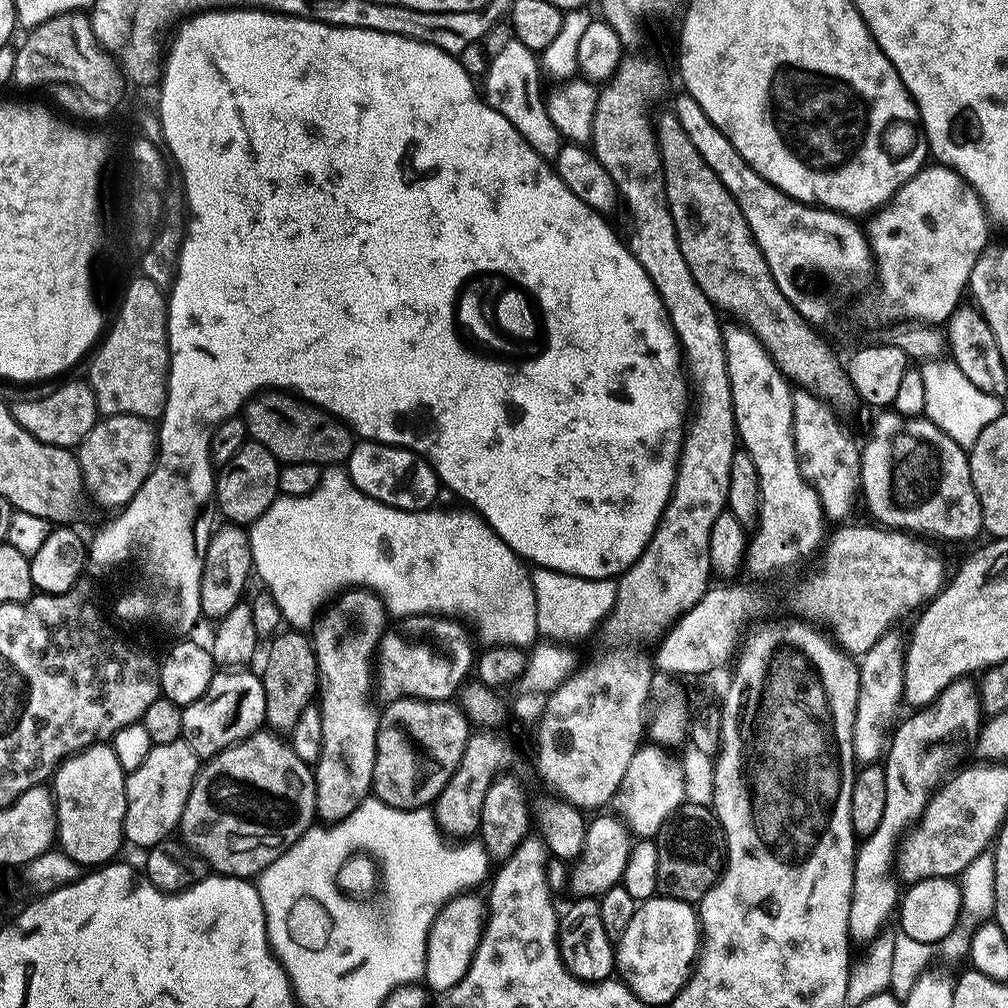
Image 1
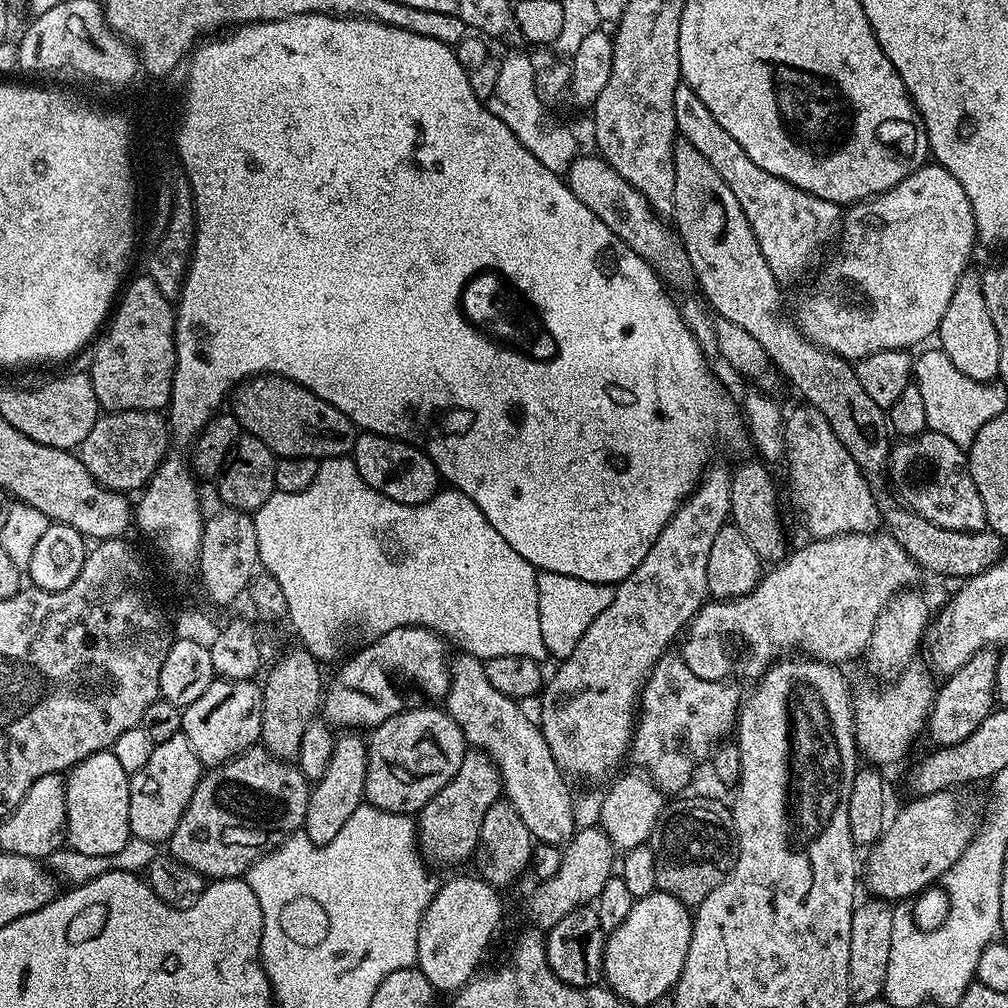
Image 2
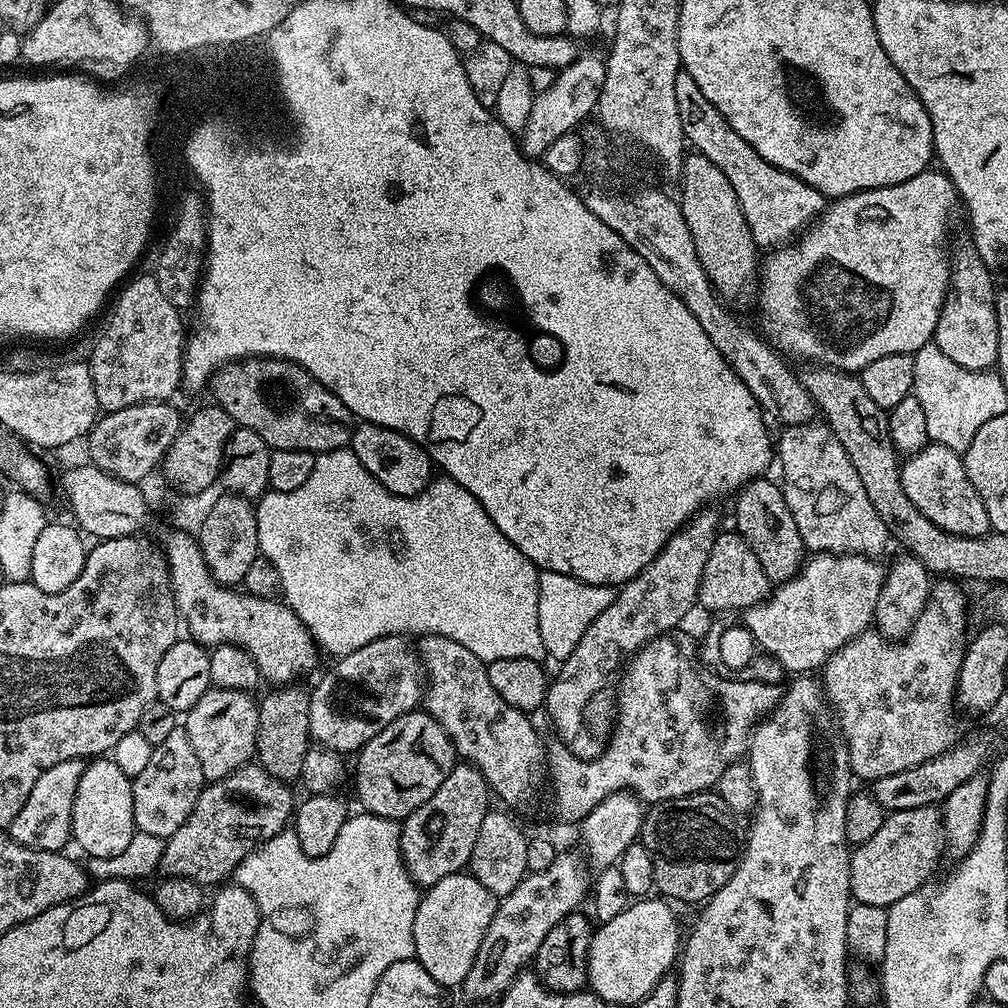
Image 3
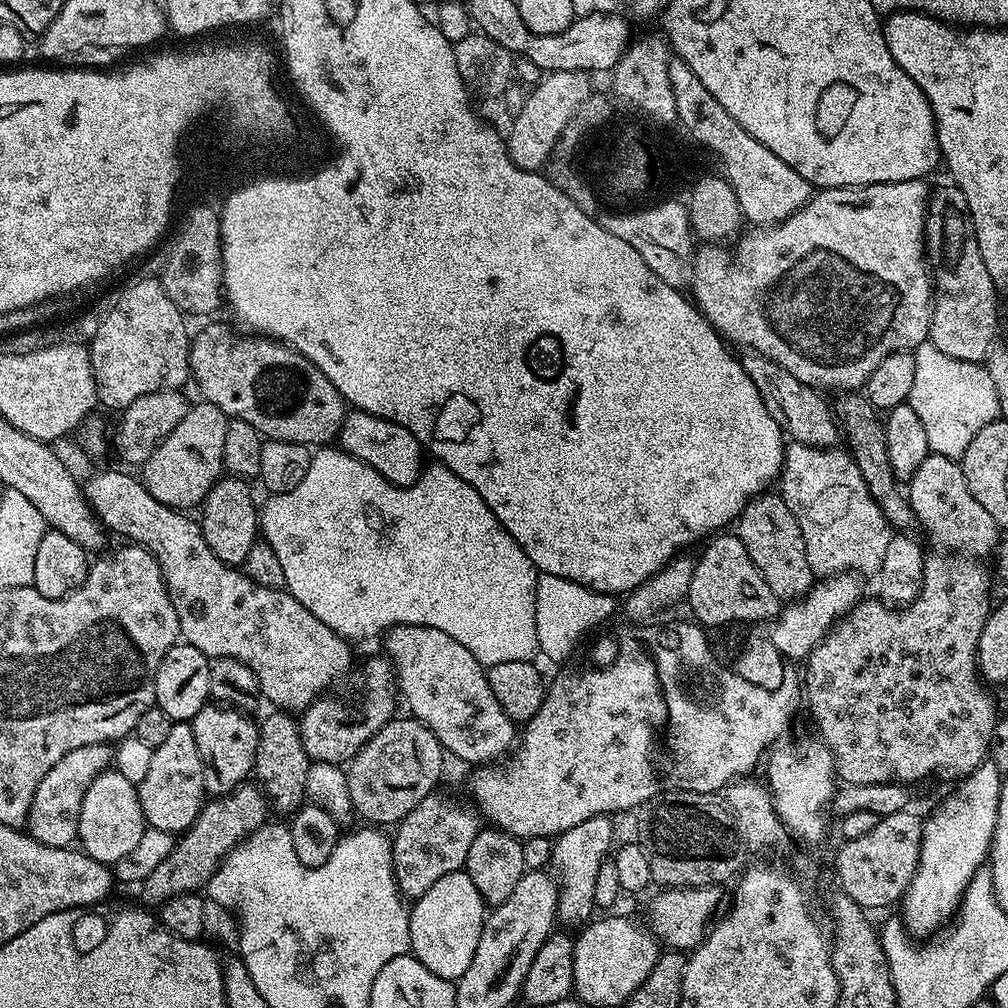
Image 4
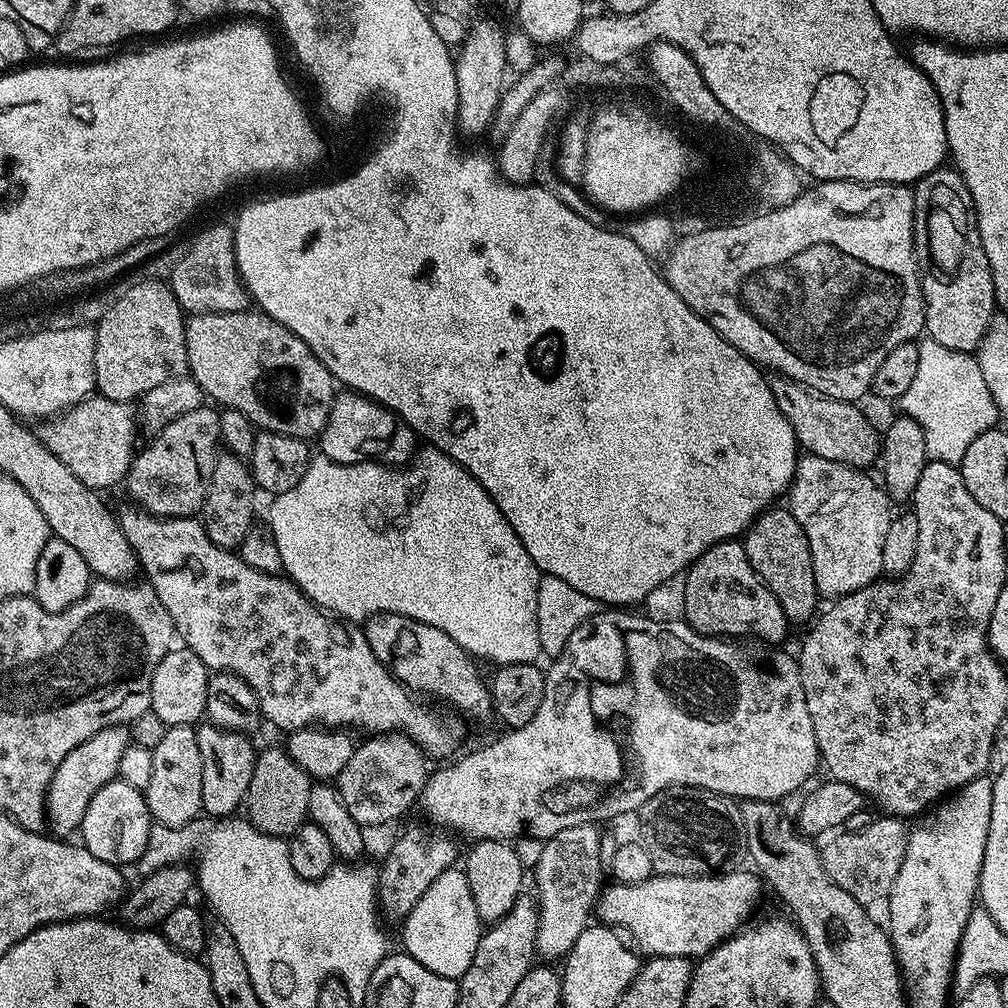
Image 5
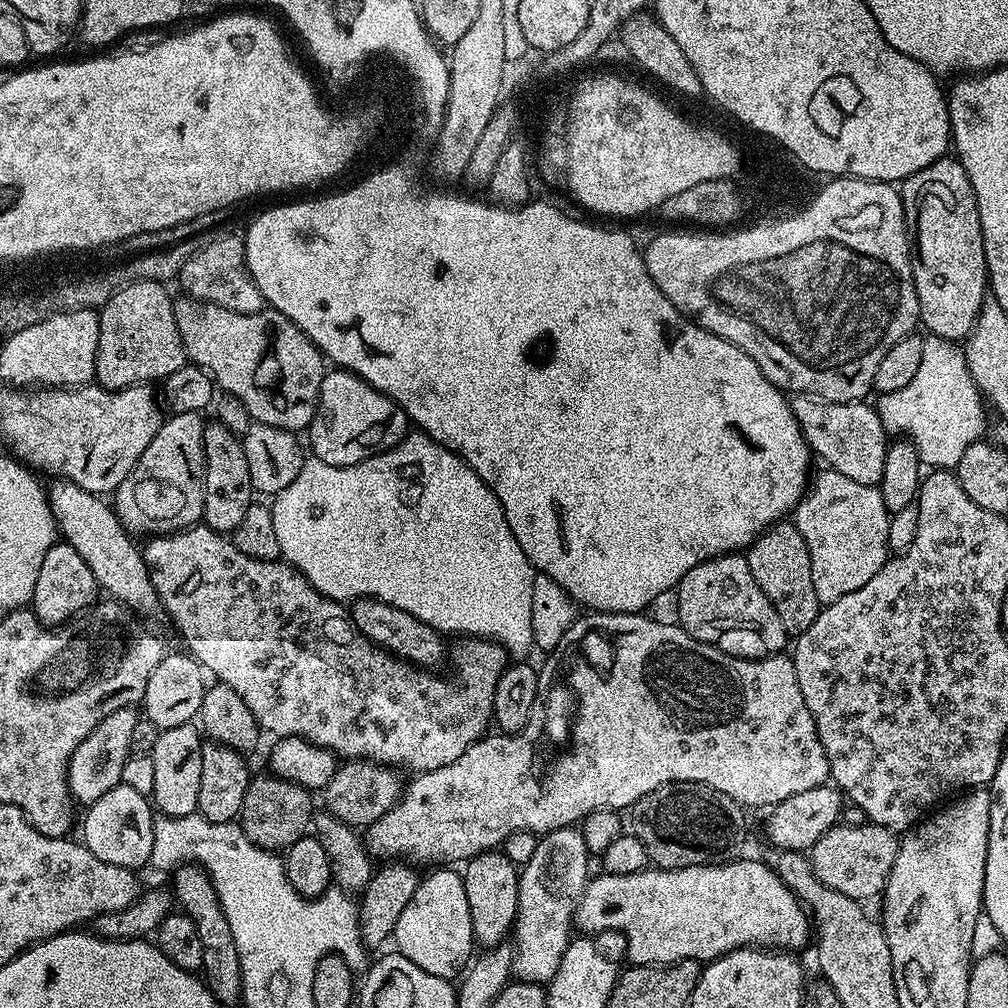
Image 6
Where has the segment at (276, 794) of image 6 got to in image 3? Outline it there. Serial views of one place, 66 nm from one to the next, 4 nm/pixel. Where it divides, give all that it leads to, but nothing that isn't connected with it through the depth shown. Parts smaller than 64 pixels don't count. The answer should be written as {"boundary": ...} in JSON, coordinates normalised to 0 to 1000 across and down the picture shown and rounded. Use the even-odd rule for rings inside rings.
{"boundary":[[[286,681],[281,685],[270,685],[270,688],[256,701],[256,732],[254,749],[258,761],[272,772],[283,776],[297,775],[300,756],[304,753],[304,744],[308,741],[306,721],[308,720],[308,687],[304,682]]]}

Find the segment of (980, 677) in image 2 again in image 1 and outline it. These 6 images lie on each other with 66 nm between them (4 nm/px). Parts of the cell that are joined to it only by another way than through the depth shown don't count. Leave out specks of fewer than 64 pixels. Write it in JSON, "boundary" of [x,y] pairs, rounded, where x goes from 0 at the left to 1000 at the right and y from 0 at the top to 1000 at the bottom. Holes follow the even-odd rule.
{"boundary":[[[964,673],[944,675],[942,681],[938,681],[938,685],[931,688],[929,694],[920,700],[910,701],[906,706],[909,706],[906,710],[899,711],[897,715],[894,713],[888,719],[883,730],[883,737],[879,742],[879,749],[875,754],[875,761],[879,768],[879,804],[875,807],[875,815],[871,823],[867,823],[867,827],[856,830],[855,836],[849,842],[849,862],[841,912],[841,928],[846,934],[864,934],[882,916],[880,915],[881,908],[884,905],[886,908],[890,904],[891,884],[889,885],[889,879],[885,875],[887,871],[884,865],[887,861],[887,848],[891,843],[891,836],[898,823],[913,813],[925,787],[941,769],[940,764],[959,746],[962,746],[968,737],[974,721],[974,703],[969,676]]]}

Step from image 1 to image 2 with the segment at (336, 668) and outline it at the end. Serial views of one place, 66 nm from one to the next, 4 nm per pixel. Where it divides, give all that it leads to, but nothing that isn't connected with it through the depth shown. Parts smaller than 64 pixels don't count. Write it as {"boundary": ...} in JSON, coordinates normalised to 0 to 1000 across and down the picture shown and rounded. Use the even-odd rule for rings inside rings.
{"boundary":[[[337,728],[333,730],[331,748],[327,748],[327,760],[323,760],[323,768],[313,775],[306,787],[304,812],[300,824],[313,837],[326,837],[335,828],[335,823],[343,819],[347,808],[362,797],[361,777],[363,776],[363,756],[365,755],[365,739],[357,728]]]}

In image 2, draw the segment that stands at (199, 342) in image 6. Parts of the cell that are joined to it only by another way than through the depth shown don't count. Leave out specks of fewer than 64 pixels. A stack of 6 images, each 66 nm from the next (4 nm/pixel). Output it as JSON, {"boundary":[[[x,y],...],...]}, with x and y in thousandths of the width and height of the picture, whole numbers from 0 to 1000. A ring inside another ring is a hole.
{"boundary":[[[263,371],[241,378],[229,390],[228,409],[239,426],[262,438],[274,454],[303,452],[319,457],[343,452],[348,449],[355,432],[353,422],[339,407],[282,373]]]}

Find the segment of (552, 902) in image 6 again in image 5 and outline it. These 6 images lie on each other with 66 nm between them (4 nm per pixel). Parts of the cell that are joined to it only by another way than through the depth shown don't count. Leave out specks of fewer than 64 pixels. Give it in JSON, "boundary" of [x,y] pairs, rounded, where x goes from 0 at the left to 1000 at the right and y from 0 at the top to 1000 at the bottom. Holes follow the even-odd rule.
{"boundary":[[[590,816],[565,819],[565,823],[558,823],[558,827],[550,827],[546,832],[540,834],[538,839],[538,848],[535,849],[534,857],[530,862],[530,868],[532,868],[530,892],[534,902],[531,947],[533,949],[541,948],[544,951],[541,953],[559,953],[563,943],[569,938],[569,935],[573,935],[573,927],[577,927],[577,923],[585,920],[591,894],[597,884],[597,876],[595,877],[597,864],[594,859],[595,830],[597,825],[596,822],[593,823],[591,821],[594,820]]]}

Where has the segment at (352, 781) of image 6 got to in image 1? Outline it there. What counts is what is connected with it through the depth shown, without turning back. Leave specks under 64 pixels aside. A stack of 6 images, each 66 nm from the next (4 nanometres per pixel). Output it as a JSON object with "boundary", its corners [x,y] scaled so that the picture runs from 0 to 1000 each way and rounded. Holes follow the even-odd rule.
{"boundary":[[[390,694],[382,706],[376,707],[373,747],[371,748],[371,772],[369,786],[372,793],[383,796],[388,802],[425,802],[446,776],[454,756],[458,756],[458,744],[466,729],[466,715],[451,697],[442,694]]]}

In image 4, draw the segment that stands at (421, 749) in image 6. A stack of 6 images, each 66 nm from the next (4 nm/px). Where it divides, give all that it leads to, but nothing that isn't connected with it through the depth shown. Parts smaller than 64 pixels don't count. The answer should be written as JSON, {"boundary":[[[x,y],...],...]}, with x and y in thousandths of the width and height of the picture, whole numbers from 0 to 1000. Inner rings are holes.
{"boundary":[[[95,468],[88,474],[87,480],[85,476],[82,485],[88,502],[108,529],[116,528],[124,532],[124,537],[137,540],[153,550],[161,565],[169,597],[173,597],[173,605],[177,609],[182,638],[200,645],[200,649],[207,653],[219,651],[244,657],[244,661],[256,669],[258,689],[265,697],[266,694],[270,697],[271,703],[287,708],[301,707],[303,702],[328,684],[325,682],[332,675],[339,674],[348,665],[350,640],[346,636],[312,613],[312,609],[308,609],[308,605],[304,605],[304,601],[300,601],[300,597],[296,597],[296,593],[282,583],[257,580],[237,563],[222,560],[212,546],[204,542],[197,519],[187,513],[189,511],[157,498],[157,494],[145,486],[142,475],[135,473],[134,476],[127,468]]]}

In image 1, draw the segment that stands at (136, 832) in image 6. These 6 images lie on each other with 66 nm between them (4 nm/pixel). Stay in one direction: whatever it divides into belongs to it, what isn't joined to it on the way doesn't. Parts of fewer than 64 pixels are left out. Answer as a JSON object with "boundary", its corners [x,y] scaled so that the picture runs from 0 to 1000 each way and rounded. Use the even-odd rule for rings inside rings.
{"boundary":[[[96,736],[83,742],[56,763],[50,775],[50,785],[56,795],[58,837],[80,859],[102,859],[116,852],[115,844],[124,836],[124,773],[117,748],[113,748],[107,736]]]}

